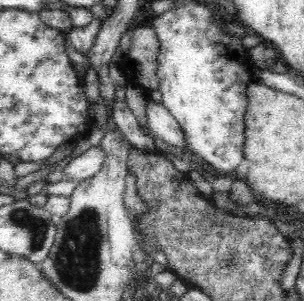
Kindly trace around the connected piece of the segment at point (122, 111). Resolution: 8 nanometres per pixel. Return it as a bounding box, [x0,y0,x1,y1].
[111,100,154,152]

